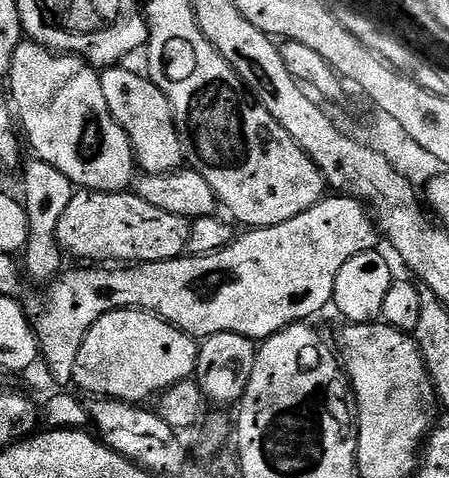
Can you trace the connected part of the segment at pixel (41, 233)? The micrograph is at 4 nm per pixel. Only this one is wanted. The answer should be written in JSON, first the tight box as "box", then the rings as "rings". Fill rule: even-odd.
{"box":[21,156,75,286],"rings":[[[36,156],[30,159],[29,163],[24,163],[25,183],[21,186],[22,192],[25,193],[23,205],[28,220],[28,242],[21,256],[21,264],[24,273],[26,270],[35,283],[47,286],[60,275],[63,260],[65,261],[64,253],[57,243],[57,230],[59,219],[63,217],[67,204],[71,204],[75,187],[71,180],[67,180],[67,176],[63,176],[63,172],[51,168],[51,164],[41,161]]]}

